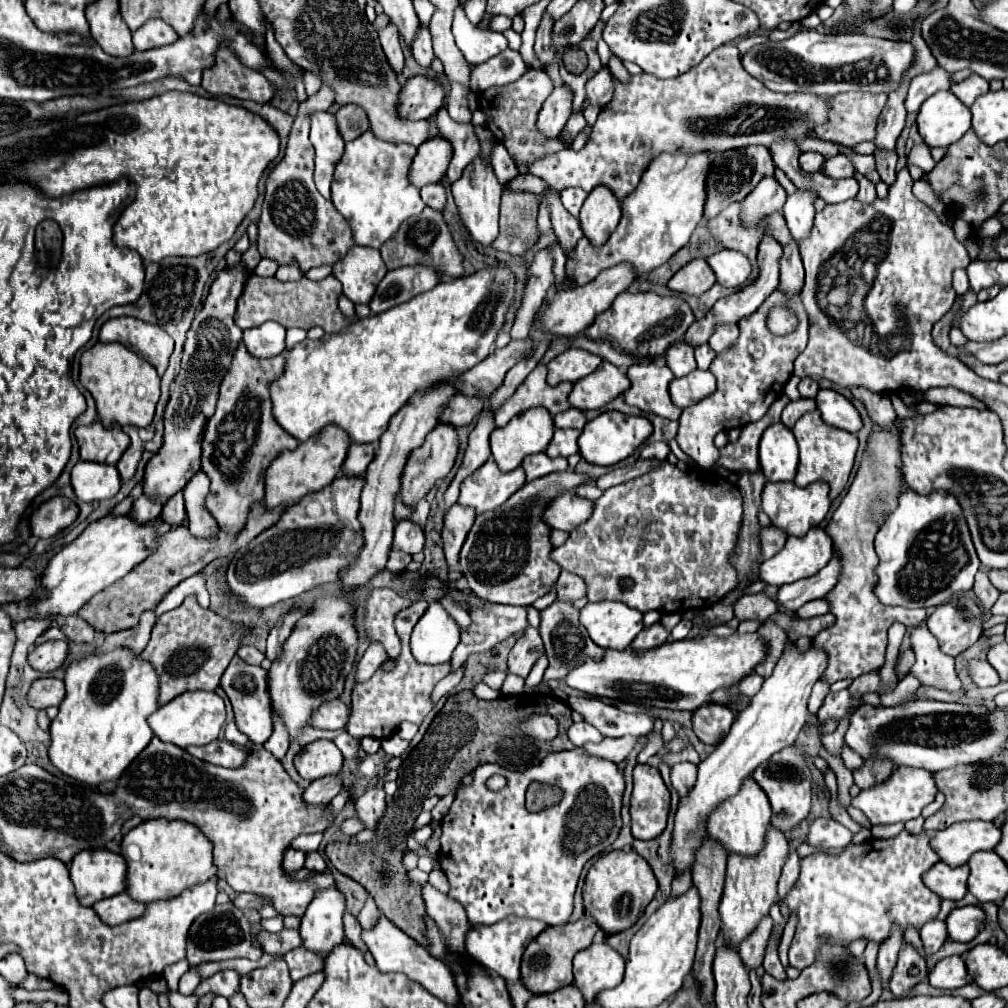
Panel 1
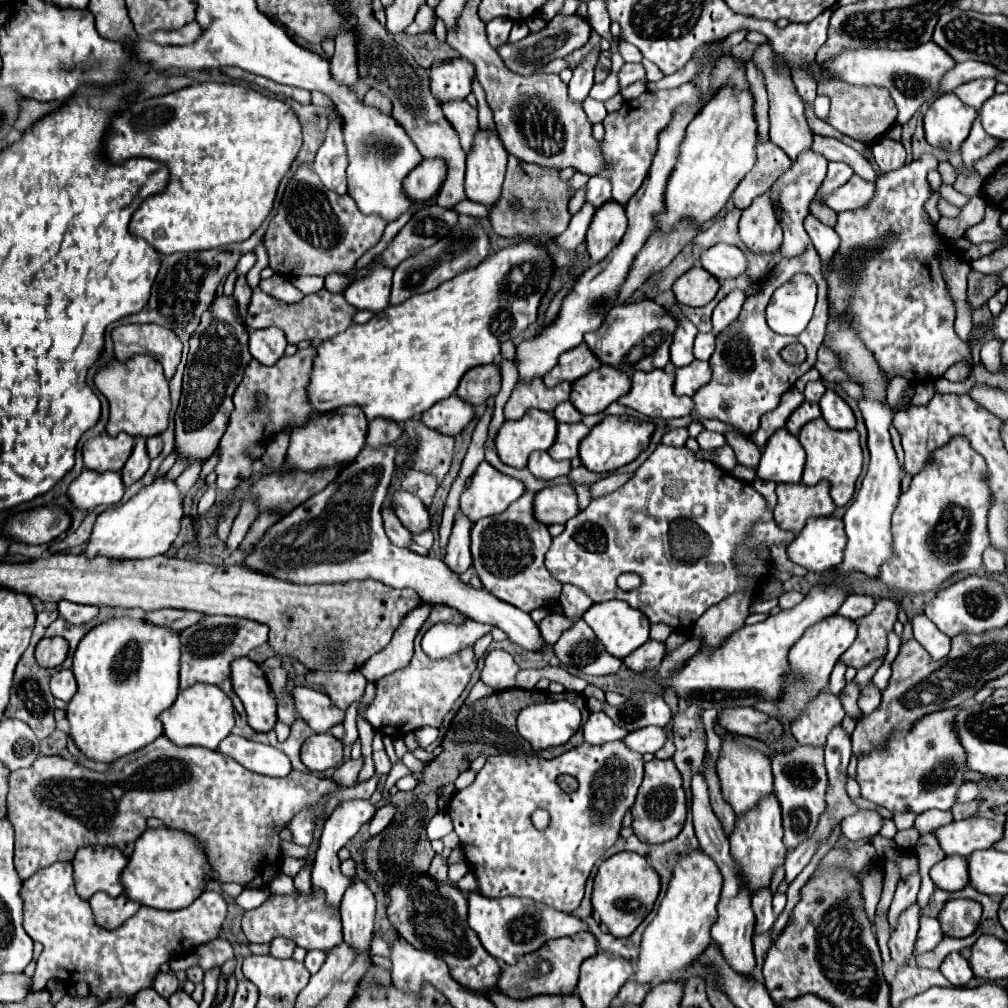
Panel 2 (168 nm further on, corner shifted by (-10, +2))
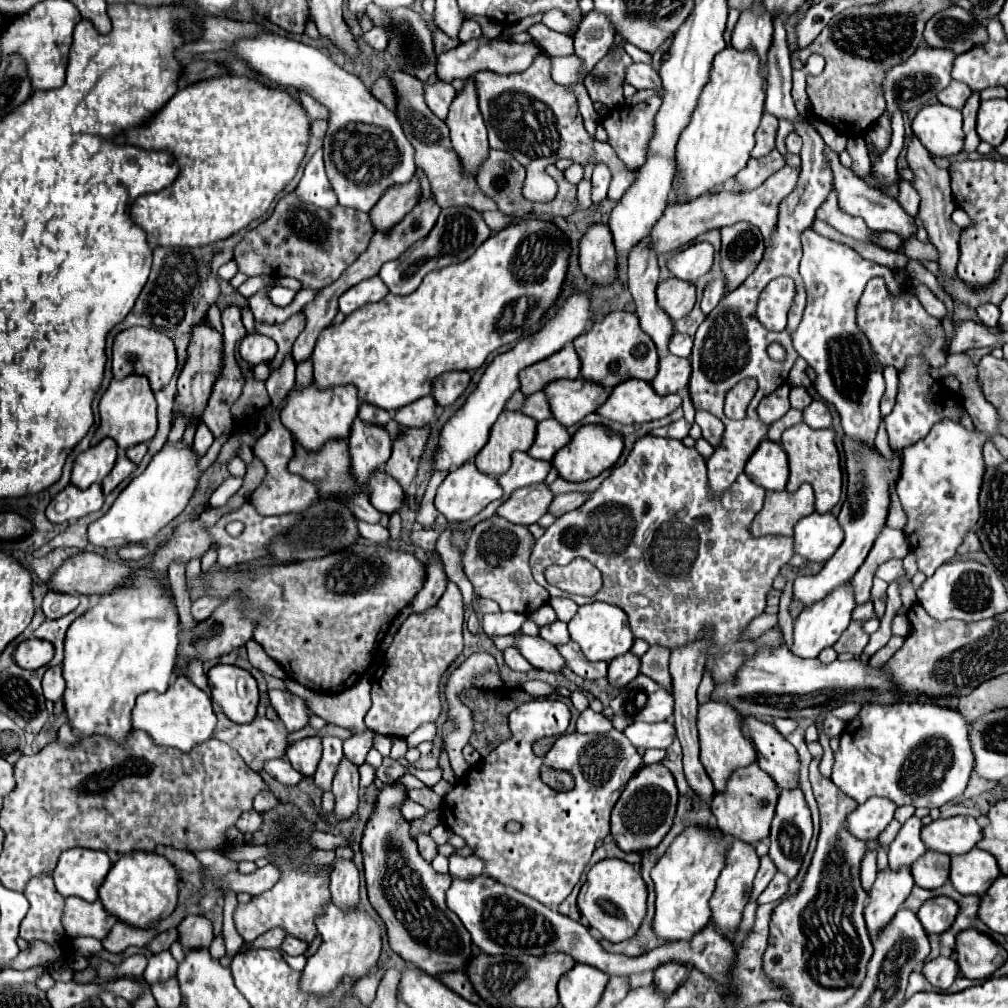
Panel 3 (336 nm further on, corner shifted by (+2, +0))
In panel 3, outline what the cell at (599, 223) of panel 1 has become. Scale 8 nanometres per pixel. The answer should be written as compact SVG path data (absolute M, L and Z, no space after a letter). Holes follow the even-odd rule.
M606 224L588 228L580 242L580 270L596 286L608 286L616 280L616 250Z

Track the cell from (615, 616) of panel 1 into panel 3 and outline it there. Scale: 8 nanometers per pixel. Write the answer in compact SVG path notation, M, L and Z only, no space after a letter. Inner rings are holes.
M590 602L590 604L580 606L576 616L568 622L568 632L570 632L570 638L582 648L582 652L590 660L610 662L610 660L626 654L634 644L632 632L628 630L628 618L626 618L624 610L620 610L612 604L604 604L604 602Z

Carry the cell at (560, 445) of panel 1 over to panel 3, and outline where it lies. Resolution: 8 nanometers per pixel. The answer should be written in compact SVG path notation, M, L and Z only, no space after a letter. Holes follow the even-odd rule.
M548 418L548 420L542 420L538 422L538 428L536 428L536 438L534 438L534 444L530 446L528 454L532 458L538 458L538 460L552 460L554 454L566 446L570 442L570 434L566 432L564 426L560 426L556 420Z

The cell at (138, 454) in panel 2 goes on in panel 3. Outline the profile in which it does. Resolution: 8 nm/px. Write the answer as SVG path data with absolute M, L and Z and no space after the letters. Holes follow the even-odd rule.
M120 448L116 466L112 468L112 474L108 474L108 478L104 478L104 482L102 482L102 492L104 492L104 494L110 494L110 492L112 492L124 478L128 478L134 470L136 470L136 464L134 464L134 462L128 462L128 458L124 458L124 450Z

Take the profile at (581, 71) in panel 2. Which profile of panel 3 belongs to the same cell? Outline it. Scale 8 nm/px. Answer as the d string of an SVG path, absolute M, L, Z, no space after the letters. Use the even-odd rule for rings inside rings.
M592 10L582 18L574 34L574 48L576 56L584 62L584 72L590 72L594 64L608 54L614 44L614 36L616 30L606 14Z

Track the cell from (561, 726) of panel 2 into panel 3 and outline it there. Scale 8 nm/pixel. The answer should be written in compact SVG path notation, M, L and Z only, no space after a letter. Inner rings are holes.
M550 698L532 700L512 710L510 714L512 737L508 739L508 742L502 742L492 754L488 754L482 760L482 764L472 766L462 780L458 780L454 790L446 794L444 812L442 812L446 826L454 834L462 836L466 844L476 850L474 854L486 862L484 874L536 898L548 908L556 908L558 904L562 904L568 898L568 894L574 890L574 886L578 884L586 864L590 862L596 842L610 834L612 806L620 798L626 782L642 766L642 754L638 754L638 750L630 744L630 740L616 728L612 728L606 734L580 734L580 732L564 734L552 744L550 752L544 758L538 758L534 754L532 744L538 738L562 734L566 728L568 728L568 706L560 700L550 700ZM542 764L572 772L576 786L570 792L552 790L540 780ZM510 820L516 820L522 824L522 830L518 834L508 834L504 830L506 822Z

